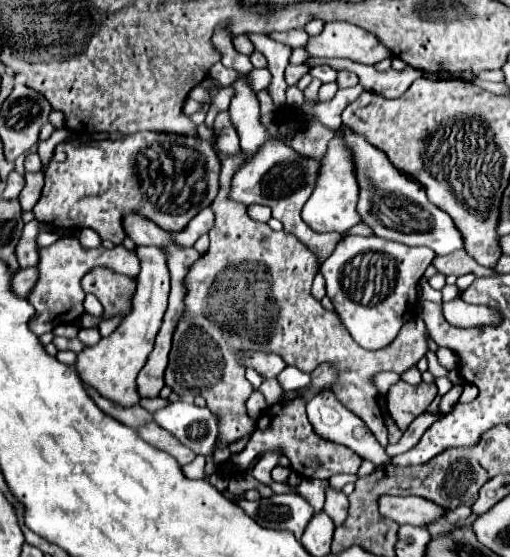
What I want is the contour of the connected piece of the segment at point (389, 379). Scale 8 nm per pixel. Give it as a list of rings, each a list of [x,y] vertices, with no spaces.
[[[379,373],[375,375],[375,385],[379,389],[379,395],[385,395],[391,385],[395,385],[401,377],[397,373]]]

